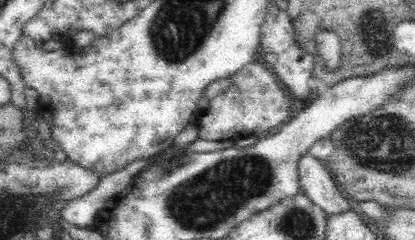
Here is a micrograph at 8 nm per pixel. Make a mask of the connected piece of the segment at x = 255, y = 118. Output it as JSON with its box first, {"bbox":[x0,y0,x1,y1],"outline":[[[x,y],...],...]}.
{"bbox":[197,61,293,141],"outline":[[[261,61],[249,63],[237,75],[233,75],[233,79],[235,79],[235,85],[219,93],[211,101],[211,107],[199,115],[197,127],[199,127],[201,139],[217,141],[217,139],[241,139],[251,135],[265,137],[267,133],[277,131],[283,123],[291,119],[293,99],[289,99],[287,93],[279,87],[275,75],[267,71],[265,63]]]}

